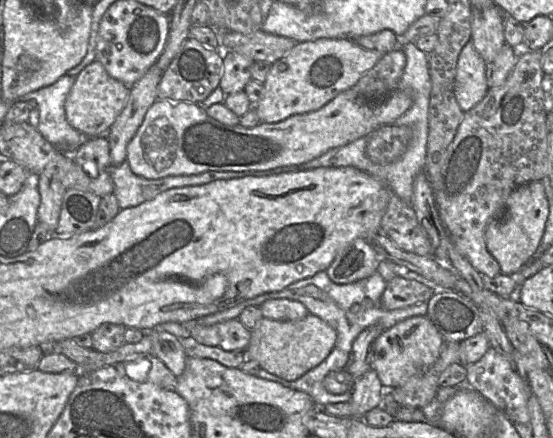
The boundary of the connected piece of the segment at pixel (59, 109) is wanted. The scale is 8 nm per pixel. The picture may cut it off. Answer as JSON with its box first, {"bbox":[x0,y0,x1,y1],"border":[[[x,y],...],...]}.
{"bbox":[19,75,91,158],"border":[[[64,75],[52,85],[32,91],[19,99],[37,101],[40,111],[38,131],[57,150],[72,158],[78,147],[86,139],[91,139],[71,127],[66,120],[65,101],[74,82],[75,77]]]}

